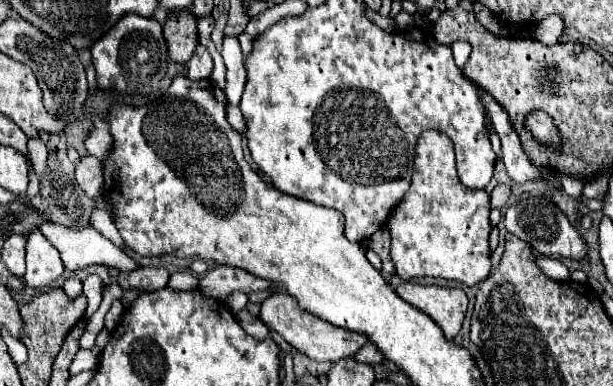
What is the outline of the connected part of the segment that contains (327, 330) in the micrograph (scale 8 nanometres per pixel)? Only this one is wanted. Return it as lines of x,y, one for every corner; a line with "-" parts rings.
278,292
278,294
270,296
268,300
264,300
264,310
260,312
260,320
270,330
276,330
288,344
292,344
296,350
300,350
302,354
306,354
308,358
312,358
316,362
338,362
342,358
350,358
364,344
370,342
368,336
364,338
364,334
342,330
340,326
334,326
334,324
310,314
308,310
300,308
300,304
294,296
286,294
286,292

